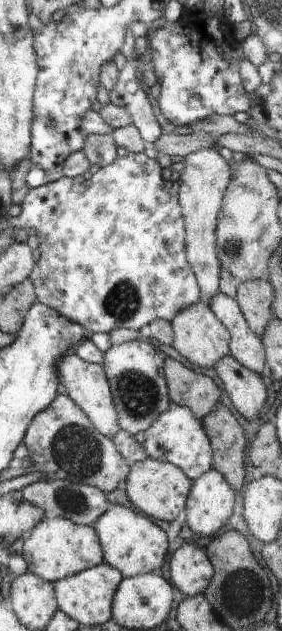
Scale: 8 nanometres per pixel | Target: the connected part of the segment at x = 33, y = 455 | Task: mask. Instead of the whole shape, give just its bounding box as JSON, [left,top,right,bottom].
[23,395,130,493]

